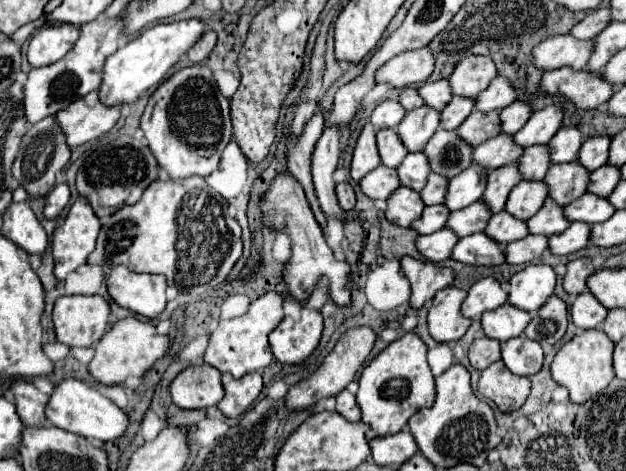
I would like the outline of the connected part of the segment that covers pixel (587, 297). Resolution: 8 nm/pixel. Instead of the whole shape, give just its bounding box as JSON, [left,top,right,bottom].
[571,290,607,330]

